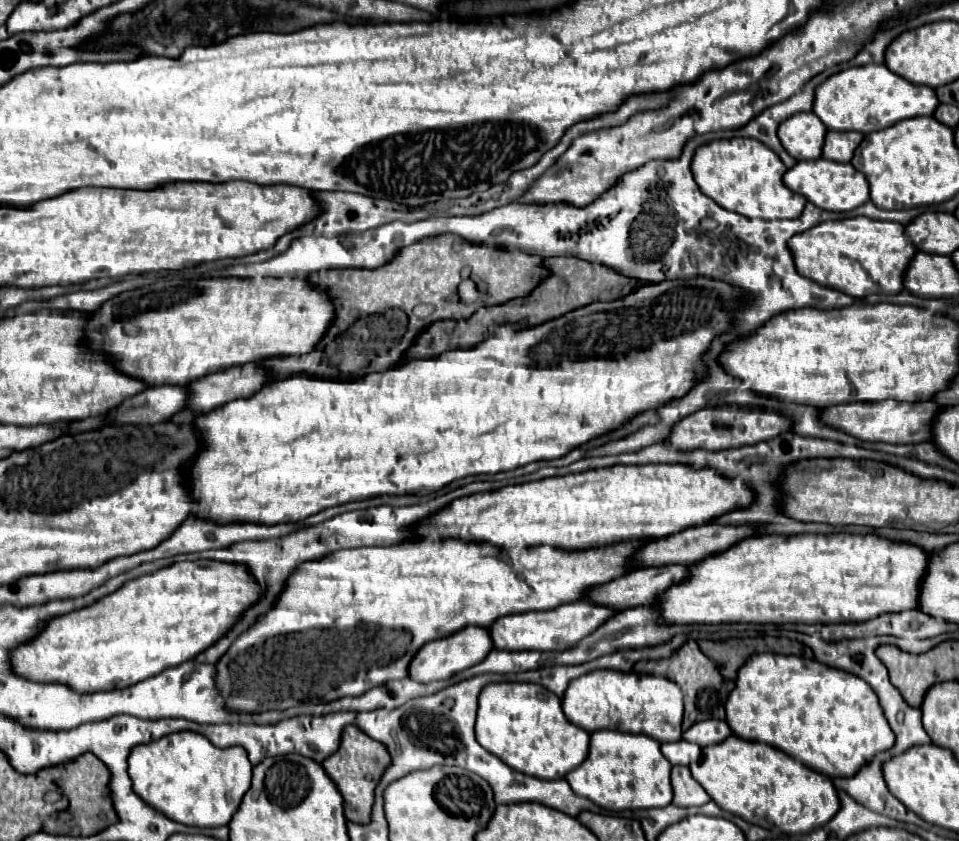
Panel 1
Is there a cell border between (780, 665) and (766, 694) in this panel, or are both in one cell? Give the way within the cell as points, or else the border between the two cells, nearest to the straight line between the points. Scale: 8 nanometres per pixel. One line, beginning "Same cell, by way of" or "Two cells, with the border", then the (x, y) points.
Same cell, by way of (777, 671), (763, 686)

